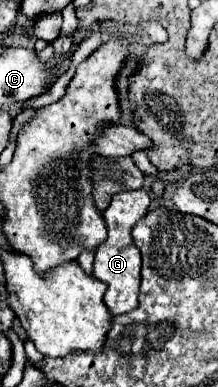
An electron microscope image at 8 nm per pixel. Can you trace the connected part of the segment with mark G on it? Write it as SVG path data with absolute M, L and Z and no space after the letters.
M133 190L133 192L119 192L109 208L103 212L109 236L107 240L97 248L95 252L95 264L93 264L93 274L97 280L107 284L105 292L105 304L113 316L127 314L133 308L139 306L137 296L139 296L139 270L141 270L141 252L133 242L131 228L147 214L151 204L151 198L145 190Z

